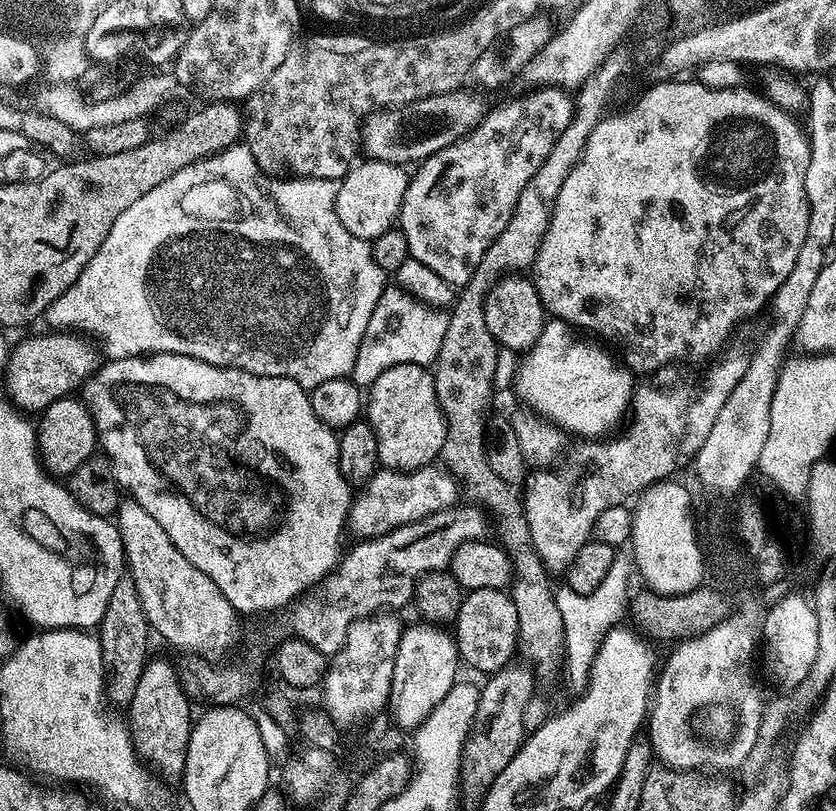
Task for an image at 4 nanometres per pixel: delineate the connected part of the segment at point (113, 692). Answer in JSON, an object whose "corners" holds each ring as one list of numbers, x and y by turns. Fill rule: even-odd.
{"corners":[[121,578,114,594,110,594,110,602,106,602,106,614,98,626,100,648,104,651,105,669,124,668,124,676,109,675,106,680,106,696,120,706,127,706,138,690,138,678,142,678,142,670,149,659,148,636,150,629,148,619,142,610,142,602,138,598,138,590,131,578]]}

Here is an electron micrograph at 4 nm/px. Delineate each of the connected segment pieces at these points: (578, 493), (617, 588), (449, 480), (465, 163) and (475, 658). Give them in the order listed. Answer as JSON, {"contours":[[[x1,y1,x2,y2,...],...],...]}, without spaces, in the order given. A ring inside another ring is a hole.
{"contours":[[[742,355,730,356,712,367,701,381,693,383,682,376,672,378,668,388,640,388,634,392,634,411,631,413,632,425,628,428,628,436,620,436,617,440,605,439,603,442,588,442,580,452,580,461,569,468,559,470,536,470,527,477,522,488,524,513,530,526,530,538,538,558,549,573,562,574,562,566,572,565,578,550,593,539,593,528,598,516,608,507,627,505,628,499,642,493,645,488,660,481,675,477,676,470,688,465,695,459,698,450,705,444,719,411,726,404,730,391,741,381,745,374,747,359]],[[628,550,617,551,614,562,610,566,610,574,602,578,602,586,594,590,594,594,574,594,566,586,555,593,558,610,562,610,562,626,564,627,564,649,566,651,566,668,576,676,587,677,592,670,592,663,600,644,608,633,625,619,629,611,630,589,628,575,634,572,633,554]],[[432,464,414,472,377,469,360,491,349,505,346,521,347,531,352,532,358,540,375,539,402,525,432,516,453,507,456,496,458,498,458,485,453,477,445,469]],[[565,89,528,90,525,96,520,96,493,112,491,109,462,139,438,150,433,156,427,156,415,169,417,172,411,173,398,217,398,227,406,234,409,257,422,262,422,266,430,266,430,270,434,270,434,274,438,274,438,278,448,284,467,284,478,262,482,262,482,254,486,254,498,234,506,230,506,222,510,222,522,190,546,162,551,148,558,142,566,126,570,125,573,109,573,97]],[[505,589,474,590,463,597,454,621,454,639,461,661,476,672,491,674,513,663,518,652,518,610]]]}

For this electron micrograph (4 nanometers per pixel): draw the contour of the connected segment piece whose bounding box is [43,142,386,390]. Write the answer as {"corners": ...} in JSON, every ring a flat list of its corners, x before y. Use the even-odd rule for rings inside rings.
{"corners":[[237,142,233,144,231,148,225,148,224,151,217,152,214,156,214,166,216,166,216,168,220,166,220,170,212,176,212,156,205,156,202,160,195,160,190,166,182,166,182,170,170,174,170,178,166,178,168,184,165,184,165,182,158,182,158,186,154,186,154,190,146,190,146,194,142,194,142,198,138,198,138,202,133,202,131,206,126,206,126,210,122,210,122,214,118,214,114,226,110,226,110,234,106,234,106,242,102,242,98,254,94,254,94,258,90,258,90,262,82,270,82,274,78,274,76,281,74,281,44,312,43,319,45,321,48,320,49,324,47,327,52,330,75,330,77,333,83,334,93,341,100,340,101,345,99,344,99,347,102,349,102,352,102,347,104,347,105,354,112,360,129,359,128,361,131,361,135,357,155,354,157,352,182,354,183,356,189,356,190,358,201,360,207,364,213,364,219,368,237,368,238,370,249,372,255,376,290,378,291,380,296,380,305,390,311,390,322,386,322,382,330,382,334,378,351,377,352,367,358,358,358,348,362,342,362,334,366,334,366,326,368,325,370,314,374,314,374,306,378,306,378,298,382,298,382,294,384,293,386,274,382,270,382,266,378,266,376,255,372,253,371,243,362,238,354,238,354,234,350,234,350,230,346,230,346,226,342,226,342,222,336,213,336,195,340,189,339,183,335,180,308,180,308,190,300,190,300,178,298,178,298,188,296,188,296,178,277,178,276,181,274,181,272,190,270,190,270,194,268,194,268,198,266,198,266,178,262,178,263,170,258,166,254,154,248,149,248,145,243,142],[198,212,200,212,200,218,206,216,206,222,202,222,202,228,204,228,204,224,206,224,206,230,208,230,208,220,210,220,208,216,212,216,212,214,204,214,204,212,234,212,234,216,236,216,236,230,232,230,232,232,222,232,222,234,220,234,220,238,222,238,222,236,228,236,228,234,232,236,232,238,228,238,228,240,222,242,226,248,224,248,222,252,218,252,220,258,190,258,190,256,188,256,188,250,182,250,186,244,182,244,180,240,184,240,184,238,188,236,188,232,192,232,192,230,198,232,198,228,200,228,200,226,198,226,198,224,200,224,200,222,198,222],[264,340,268,340,268,364,264,364]]}

